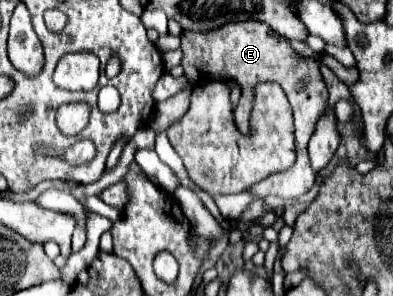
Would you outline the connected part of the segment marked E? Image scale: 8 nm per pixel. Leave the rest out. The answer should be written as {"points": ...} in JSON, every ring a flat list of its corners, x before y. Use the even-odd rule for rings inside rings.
{"points":[[256,20,246,22,230,22,220,28,208,32,184,32,181,37,181,49,184,52,182,68,184,76,196,84,210,80,228,80,234,78,242,84,244,94,234,112,236,126,242,132,248,132,250,110,254,102,254,86,260,82,276,82,286,92,286,98,294,110,294,136,296,136,296,162,290,170,274,174,258,184,254,184,248,192,254,192,258,198,278,196,278,198,300,198,304,196,316,182,314,172,310,172,308,160,308,142,316,130,318,118,324,114,328,106,328,90,322,82,318,62,314,58,300,58,284,38,272,36,272,30,266,24,258,24]]}

